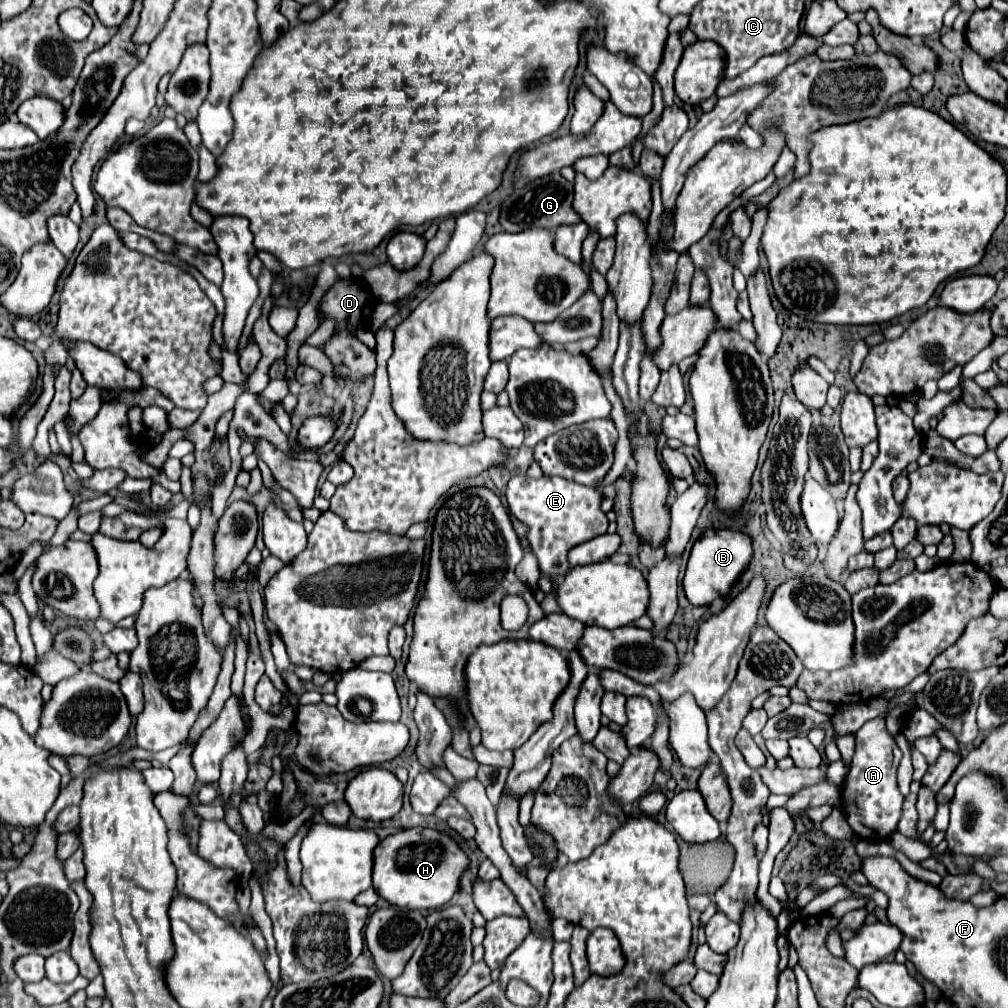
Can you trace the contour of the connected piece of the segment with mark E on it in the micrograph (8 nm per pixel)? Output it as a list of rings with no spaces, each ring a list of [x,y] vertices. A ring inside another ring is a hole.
[[[518,475],[508,481],[506,501],[510,511],[528,527],[528,543],[540,563],[542,575],[566,575],[570,571],[568,551],[578,543],[604,535],[608,529],[606,513],[602,511],[602,493],[594,487],[584,487],[564,477],[542,475],[540,479],[528,479]]]

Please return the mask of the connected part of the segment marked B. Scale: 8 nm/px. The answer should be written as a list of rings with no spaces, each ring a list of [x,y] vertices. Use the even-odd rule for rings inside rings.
[[[708,529],[694,543],[690,551],[686,575],[682,581],[686,599],[692,605],[700,607],[700,605],[712,603],[718,597],[724,597],[734,585],[734,581],[738,579],[738,575],[748,567],[750,559],[752,559],[752,541],[748,535],[732,531],[732,529]]]

